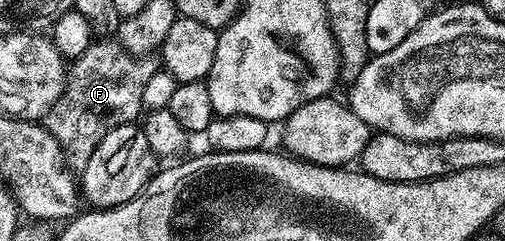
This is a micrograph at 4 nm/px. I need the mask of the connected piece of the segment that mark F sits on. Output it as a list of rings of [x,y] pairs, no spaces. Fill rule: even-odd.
[[[94,40],[90,48],[71,63],[64,94],[42,122],[54,140],[58,140],[73,171],[83,171],[106,132],[135,123],[141,117],[144,110],[142,91],[150,76],[161,66],[156,54],[132,54],[118,40]]]

